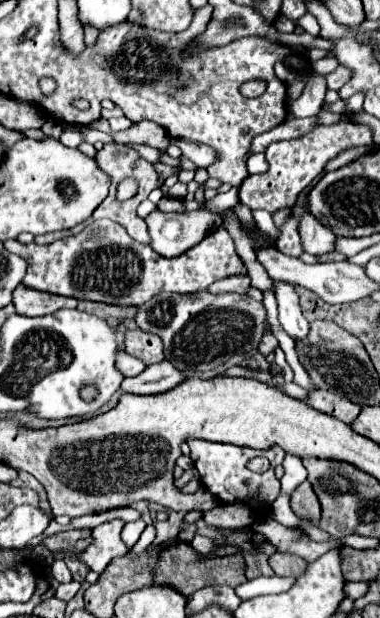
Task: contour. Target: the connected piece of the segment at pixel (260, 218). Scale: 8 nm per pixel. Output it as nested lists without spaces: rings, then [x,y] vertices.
[[[253,211],[253,219],[255,219],[255,223],[259,225],[259,229],[263,229],[265,233],[269,233],[271,237],[275,237],[277,239],[277,235],[279,235],[279,231],[277,231],[277,227],[275,227],[275,223],[273,223],[273,219],[271,219],[271,215],[267,213],[267,211]]]

